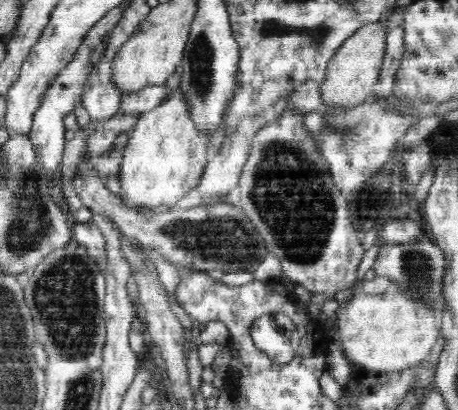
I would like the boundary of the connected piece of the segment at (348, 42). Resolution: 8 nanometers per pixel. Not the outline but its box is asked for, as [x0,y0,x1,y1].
[320,22,385,108]

